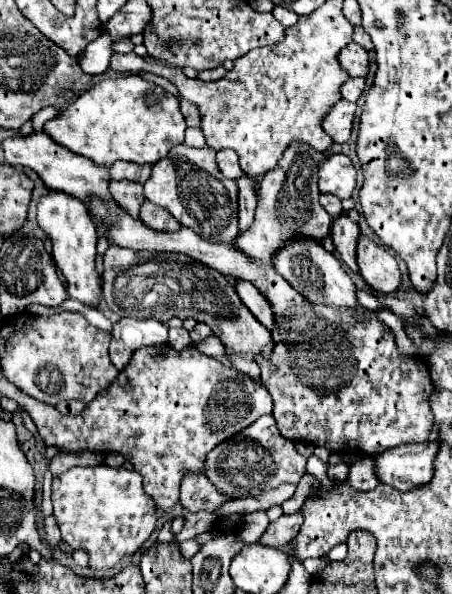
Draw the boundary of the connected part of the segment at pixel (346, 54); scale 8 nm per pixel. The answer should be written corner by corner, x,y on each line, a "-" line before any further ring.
348,43
338,53
338,63
350,77
366,77
368,75
368,53
356,43

